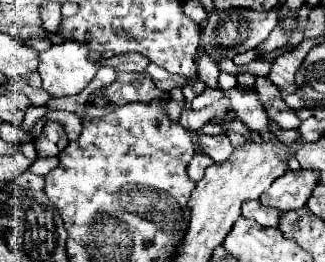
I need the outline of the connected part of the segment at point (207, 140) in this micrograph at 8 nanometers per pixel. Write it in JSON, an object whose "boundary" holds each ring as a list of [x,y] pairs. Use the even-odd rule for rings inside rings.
{"boundary":[[[195,133],[195,143],[199,147],[205,147],[205,153],[215,163],[227,161],[227,157],[231,157],[233,151],[235,151],[235,147],[227,141],[225,135],[201,135],[201,133]]]}

